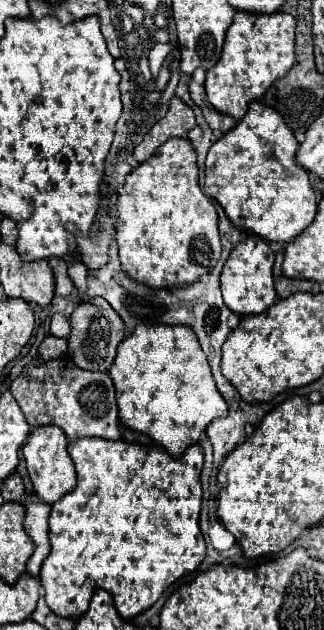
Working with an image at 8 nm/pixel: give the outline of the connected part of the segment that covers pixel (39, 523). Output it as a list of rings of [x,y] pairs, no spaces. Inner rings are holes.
[[[37,494],[25,496],[23,498],[23,506],[25,506],[23,528],[27,530],[27,534],[35,542],[35,552],[33,552],[33,556],[27,562],[27,572],[37,578],[41,562],[49,554],[49,536],[47,536],[49,534],[49,526],[47,526],[47,520],[49,520],[51,506],[47,502],[43,502],[41,498],[37,498]]]

